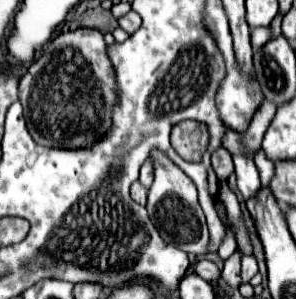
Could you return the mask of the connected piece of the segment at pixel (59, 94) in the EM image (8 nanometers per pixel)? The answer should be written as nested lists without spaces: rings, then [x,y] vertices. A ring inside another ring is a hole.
[[[78,28],[62,32],[44,46],[42,56],[32,62],[28,74],[20,80],[20,104],[24,106],[24,118],[32,138],[50,148],[82,148],[100,140],[112,124],[112,104],[116,100],[114,70],[106,56],[106,42],[94,28]]]

